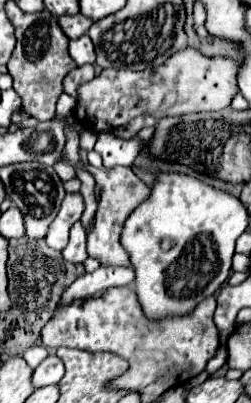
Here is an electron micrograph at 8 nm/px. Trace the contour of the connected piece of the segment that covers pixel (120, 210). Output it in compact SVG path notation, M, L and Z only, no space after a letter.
M85 166L89 168L89 172L95 176L97 186L101 186L101 202L99 202L99 212L97 212L97 224L93 228L93 232L87 236L87 252L91 258L101 260L101 264L125 264L129 266L129 254L125 252L125 248L121 246L121 230L125 220L129 218L129 214L143 202L149 198L151 190L133 174L131 168L93 168L93 166Z

